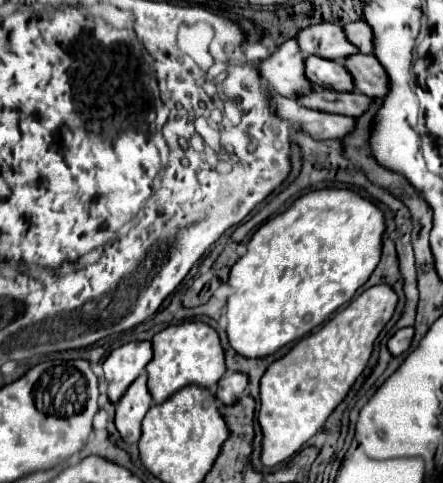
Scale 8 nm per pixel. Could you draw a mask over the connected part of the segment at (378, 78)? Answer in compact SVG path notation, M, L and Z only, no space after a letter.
M351 54L345 60L345 68L353 78L355 92L361 92L369 98L381 98L387 94L387 72L383 72L383 66L375 60L375 56L367 54Z

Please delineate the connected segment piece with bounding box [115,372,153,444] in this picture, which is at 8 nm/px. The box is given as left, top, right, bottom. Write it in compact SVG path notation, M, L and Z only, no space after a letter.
M143 372L131 384L131 388L127 388L123 398L119 400L117 414L115 414L115 426L117 426L121 438L127 444L137 444L139 442L141 420L145 418L151 404L153 404L153 400L151 400L151 394L147 390L147 374Z

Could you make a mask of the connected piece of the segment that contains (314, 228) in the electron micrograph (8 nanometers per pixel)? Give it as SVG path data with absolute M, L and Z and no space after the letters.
M349 190L303 194L289 210L265 222L249 240L247 254L235 262L229 274L231 296L227 298L225 316L231 348L245 358L265 358L323 324L369 280L381 256L383 230L383 212Z

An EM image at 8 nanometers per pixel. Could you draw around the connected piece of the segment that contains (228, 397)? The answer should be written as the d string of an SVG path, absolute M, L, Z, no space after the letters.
M235 372L235 374L229 374L229 376L223 376L217 384L217 400L221 400L223 404L231 406L235 404L235 400L239 398L239 394L247 388L247 376L241 374L241 372Z

